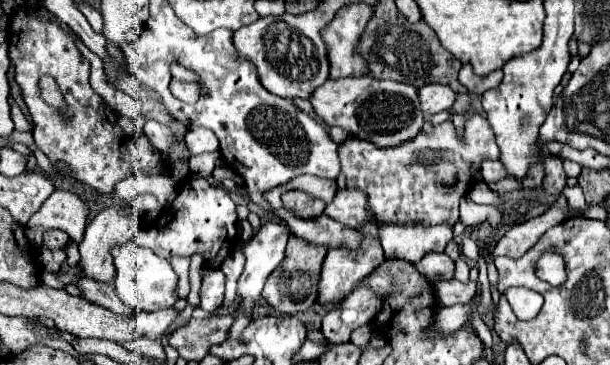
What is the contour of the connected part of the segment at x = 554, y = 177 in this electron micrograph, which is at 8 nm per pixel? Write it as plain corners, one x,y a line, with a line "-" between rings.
551,156
545,160
545,178
543,178
543,190
547,194
561,194
565,188
567,174
563,170
563,160
559,156

